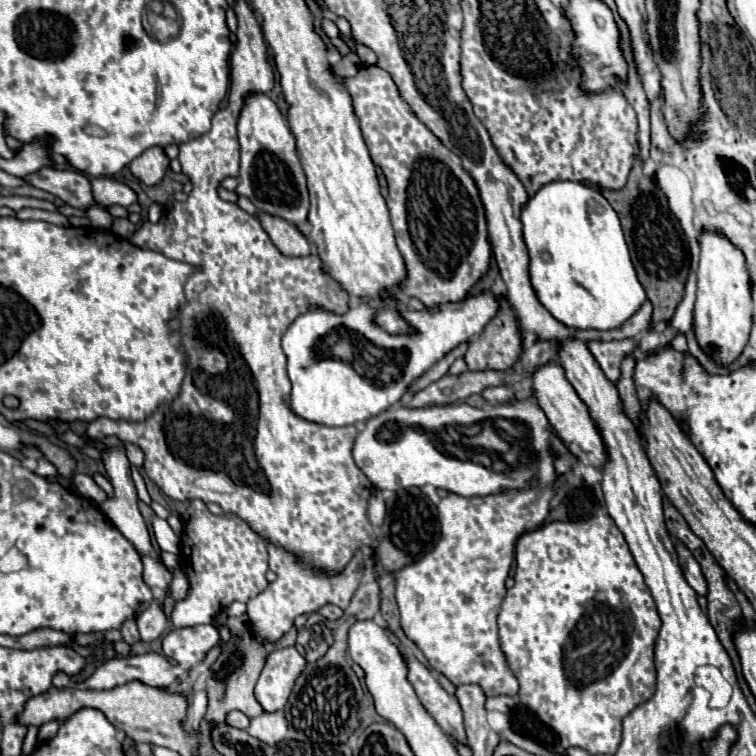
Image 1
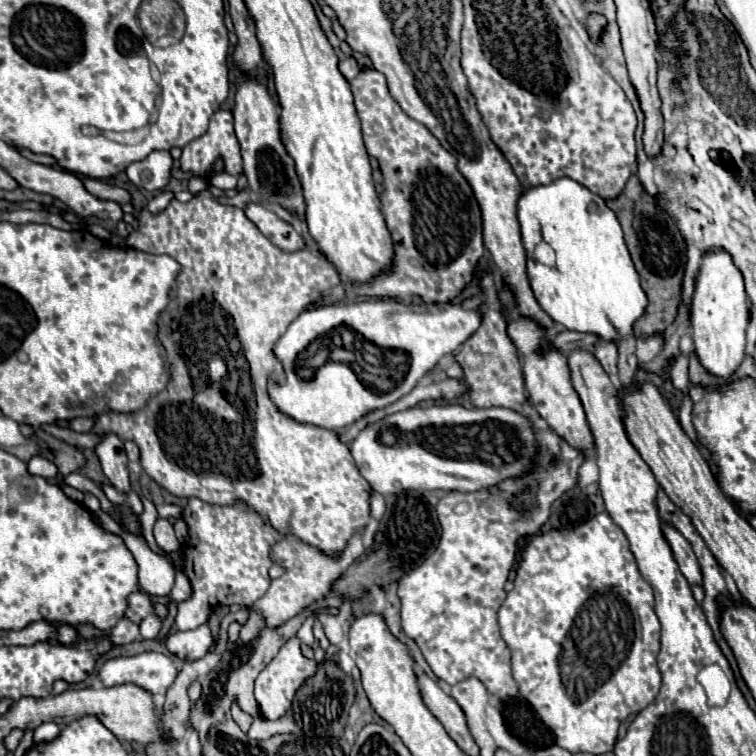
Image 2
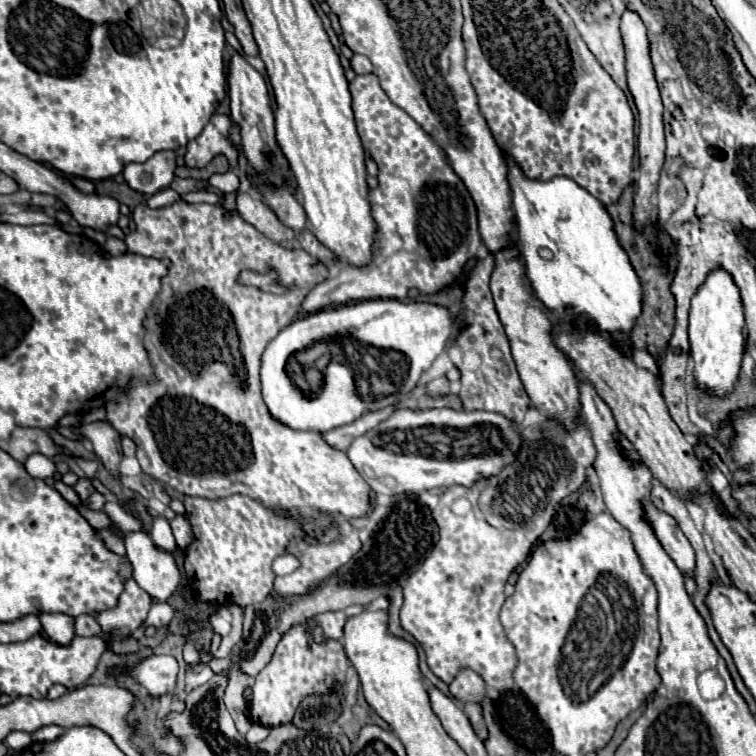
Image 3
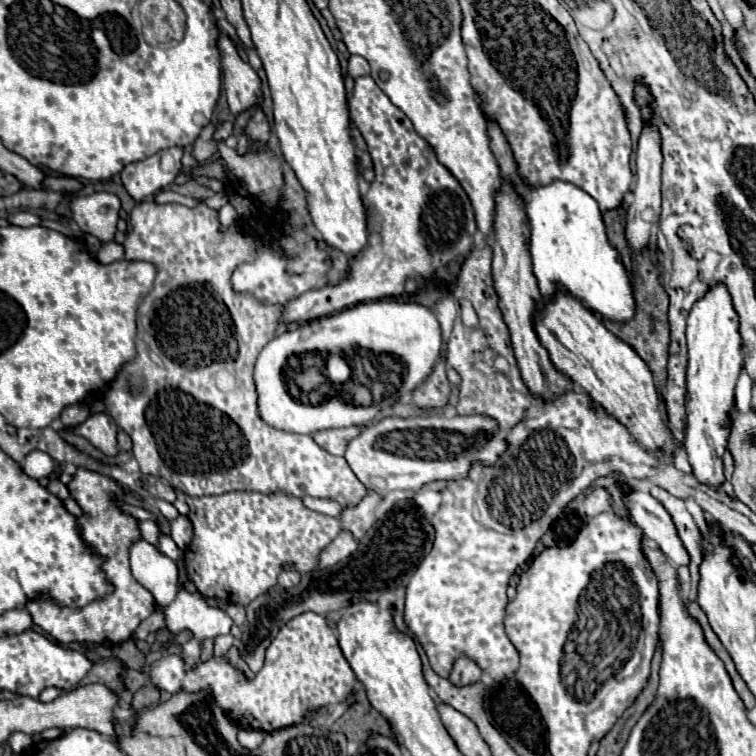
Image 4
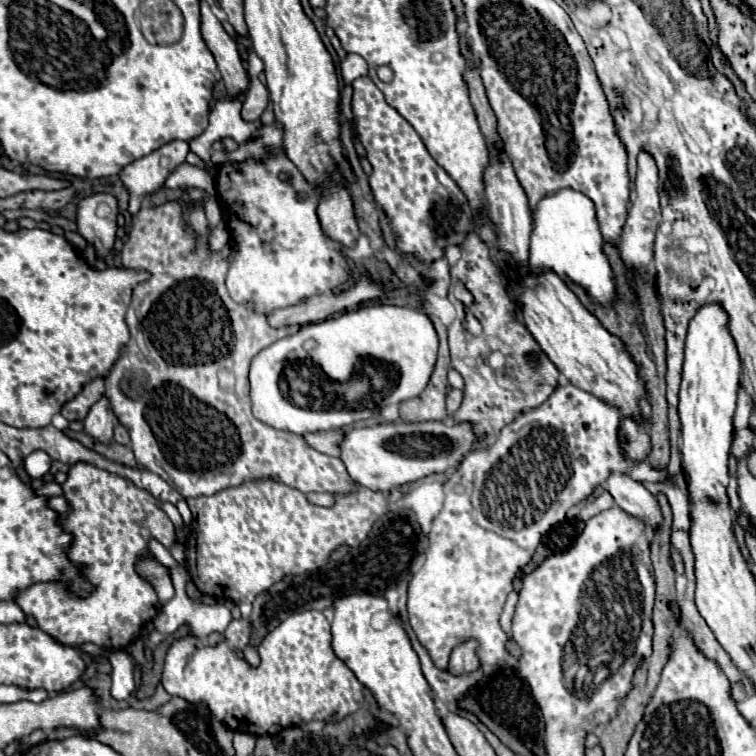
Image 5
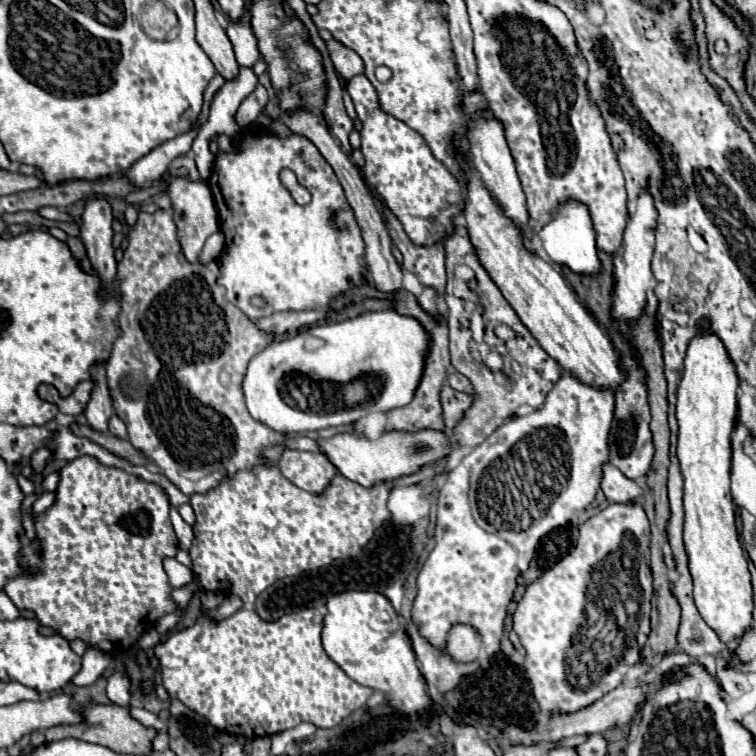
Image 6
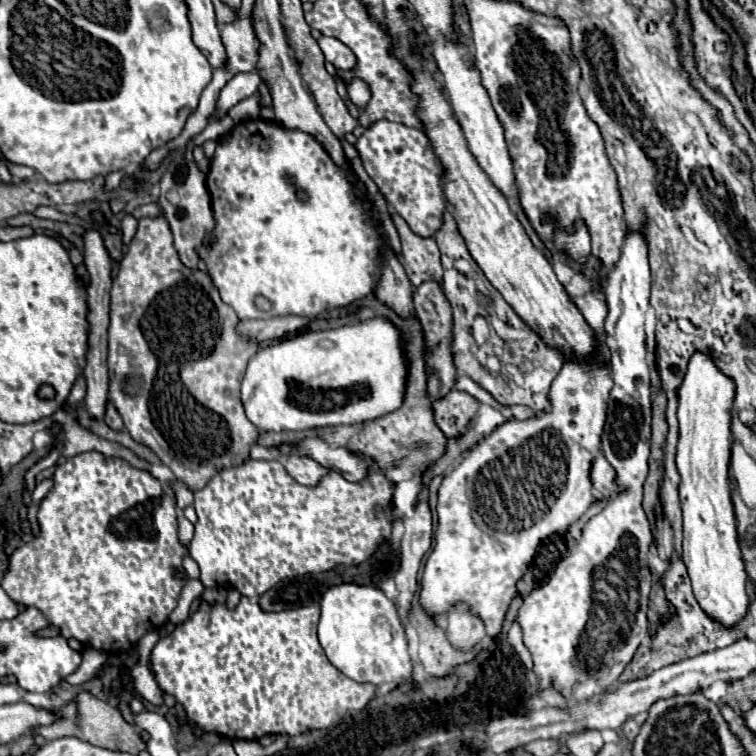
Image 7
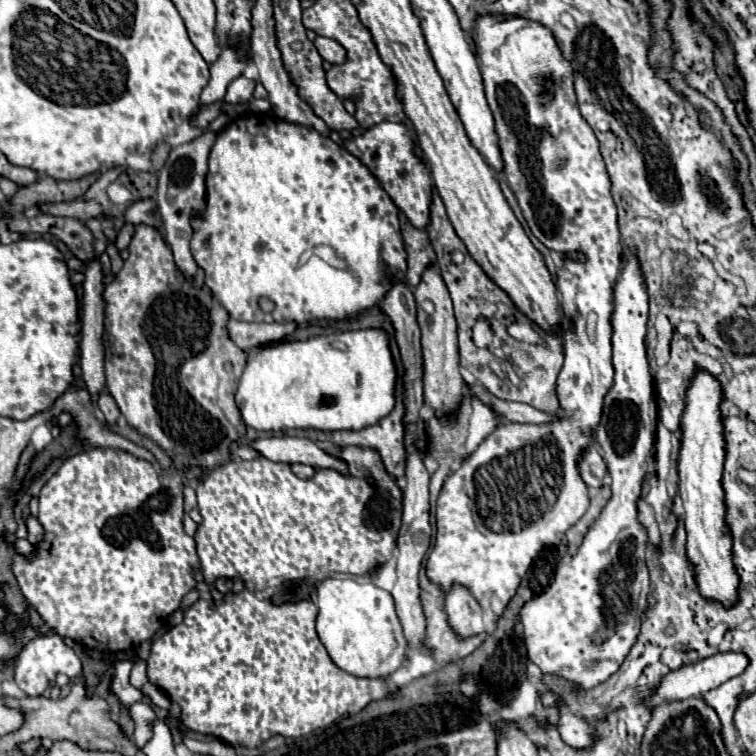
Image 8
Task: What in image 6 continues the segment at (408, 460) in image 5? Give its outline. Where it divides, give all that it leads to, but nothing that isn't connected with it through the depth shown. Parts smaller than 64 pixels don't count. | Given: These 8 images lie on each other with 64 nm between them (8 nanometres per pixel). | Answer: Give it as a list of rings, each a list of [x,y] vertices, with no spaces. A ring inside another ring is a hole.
[[[342,432],[332,438],[320,438],[316,440],[320,454],[324,454],[342,476],[346,476],[352,482],[358,482],[360,486],[372,486],[374,482],[390,482],[398,476],[406,476],[416,472],[420,466],[430,464],[446,454],[452,452],[452,440],[450,432],[386,432],[376,440],[368,440],[364,436],[356,436],[352,432]]]

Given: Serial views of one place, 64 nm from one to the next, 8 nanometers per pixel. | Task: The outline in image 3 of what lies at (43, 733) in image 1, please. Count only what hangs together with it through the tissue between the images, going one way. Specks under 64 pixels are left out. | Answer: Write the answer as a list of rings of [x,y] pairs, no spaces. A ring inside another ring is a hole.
[[[44,726],[32,734],[32,740],[34,742],[50,742],[62,734],[64,734],[64,728],[60,728],[60,726]]]

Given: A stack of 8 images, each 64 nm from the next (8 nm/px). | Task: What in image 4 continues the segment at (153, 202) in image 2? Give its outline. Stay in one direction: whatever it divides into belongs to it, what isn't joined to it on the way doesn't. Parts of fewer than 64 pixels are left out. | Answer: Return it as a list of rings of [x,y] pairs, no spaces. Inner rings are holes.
[[[168,190],[168,191],[162,191],[159,194],[157,194],[155,197],[155,202],[158,202],[160,204],[179,203],[188,206],[190,199],[176,192]]]

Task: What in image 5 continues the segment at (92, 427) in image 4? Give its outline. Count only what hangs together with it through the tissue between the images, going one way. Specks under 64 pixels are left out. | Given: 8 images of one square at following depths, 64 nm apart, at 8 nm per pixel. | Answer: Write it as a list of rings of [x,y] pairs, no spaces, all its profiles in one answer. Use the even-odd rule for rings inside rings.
[[[102,396],[88,412],[88,416],[84,418],[84,432],[88,432],[90,436],[102,440],[102,442],[110,442],[112,440],[112,428],[114,428],[116,416],[110,408],[110,400],[106,396]]]

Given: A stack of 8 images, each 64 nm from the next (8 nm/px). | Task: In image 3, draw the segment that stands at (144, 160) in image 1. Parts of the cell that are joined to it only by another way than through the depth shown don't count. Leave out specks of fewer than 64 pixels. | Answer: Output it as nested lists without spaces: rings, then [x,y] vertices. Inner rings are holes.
[[[162,150],[142,164],[128,164],[122,174],[132,190],[152,196],[158,190],[170,186],[170,182],[174,180],[174,172],[176,172],[176,152]]]

